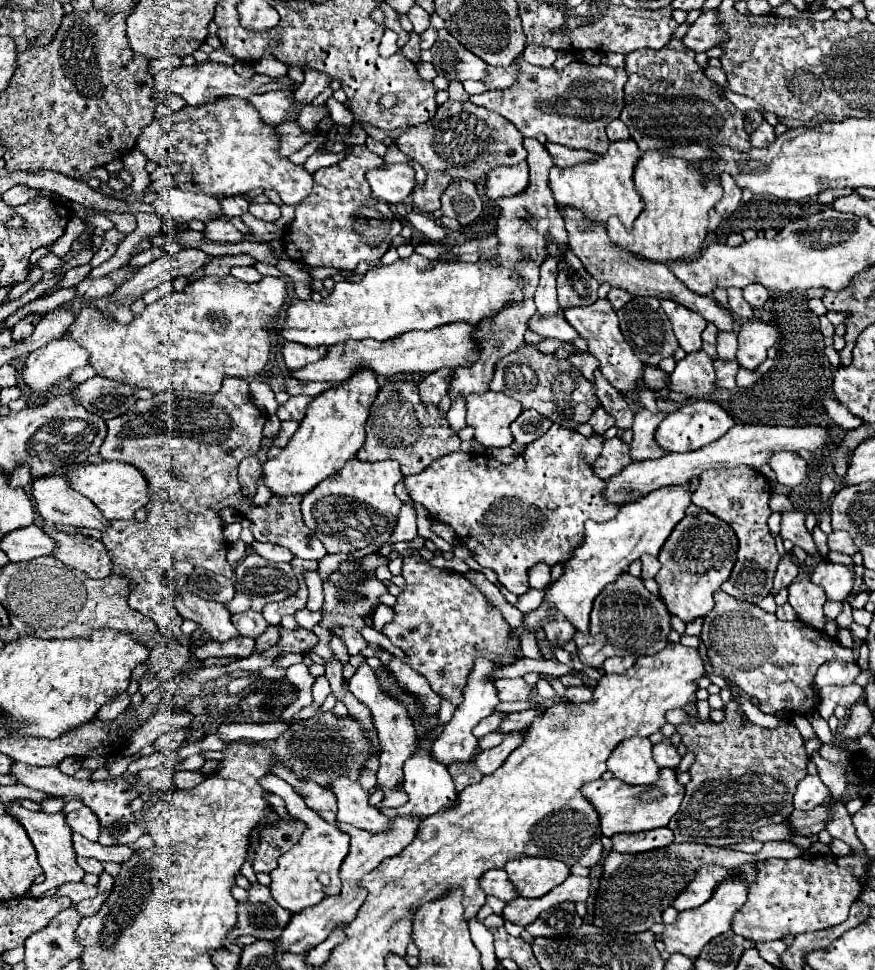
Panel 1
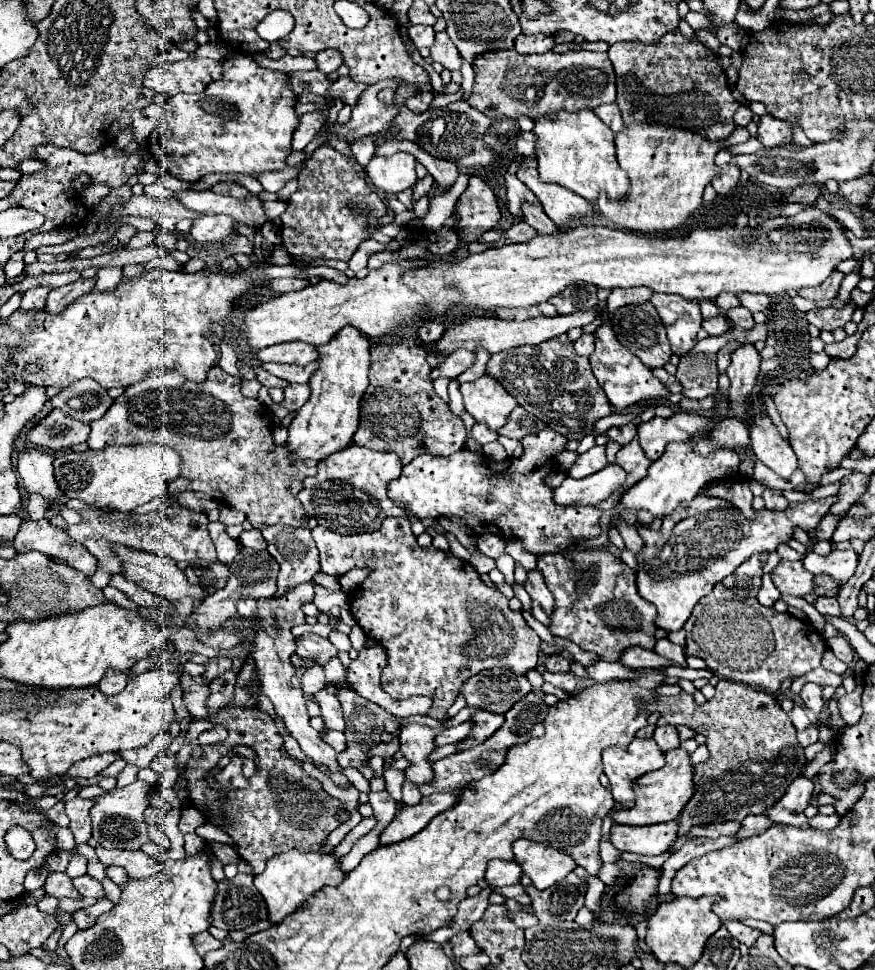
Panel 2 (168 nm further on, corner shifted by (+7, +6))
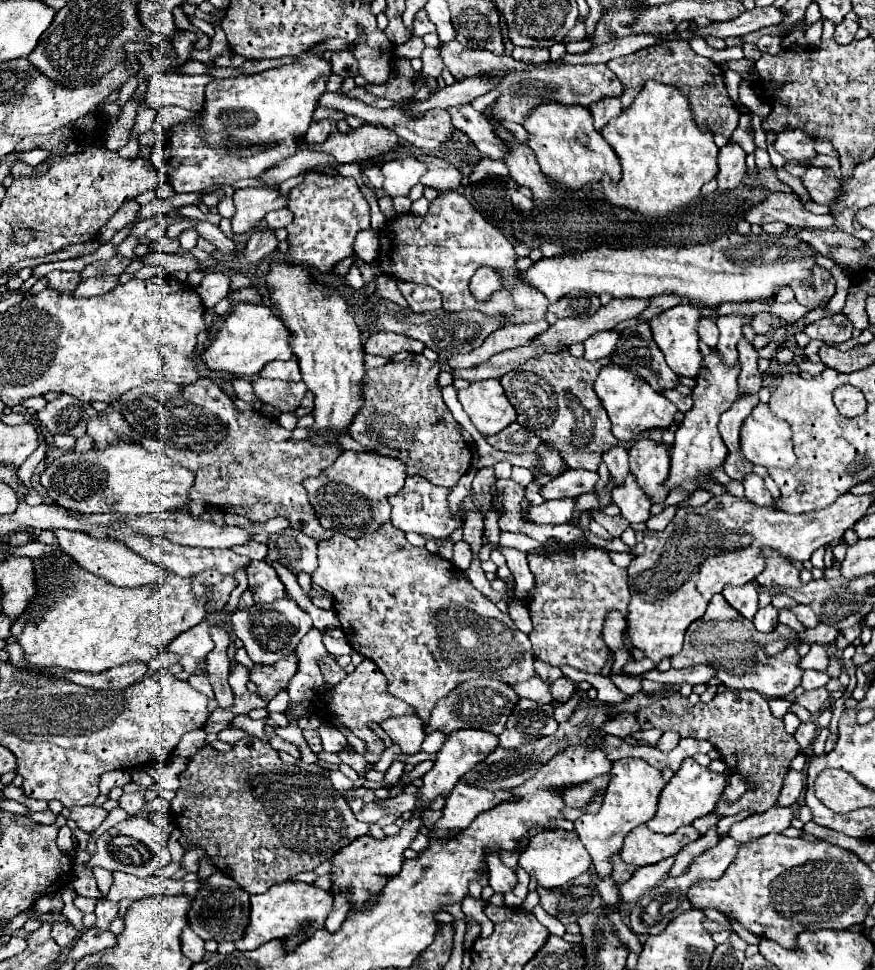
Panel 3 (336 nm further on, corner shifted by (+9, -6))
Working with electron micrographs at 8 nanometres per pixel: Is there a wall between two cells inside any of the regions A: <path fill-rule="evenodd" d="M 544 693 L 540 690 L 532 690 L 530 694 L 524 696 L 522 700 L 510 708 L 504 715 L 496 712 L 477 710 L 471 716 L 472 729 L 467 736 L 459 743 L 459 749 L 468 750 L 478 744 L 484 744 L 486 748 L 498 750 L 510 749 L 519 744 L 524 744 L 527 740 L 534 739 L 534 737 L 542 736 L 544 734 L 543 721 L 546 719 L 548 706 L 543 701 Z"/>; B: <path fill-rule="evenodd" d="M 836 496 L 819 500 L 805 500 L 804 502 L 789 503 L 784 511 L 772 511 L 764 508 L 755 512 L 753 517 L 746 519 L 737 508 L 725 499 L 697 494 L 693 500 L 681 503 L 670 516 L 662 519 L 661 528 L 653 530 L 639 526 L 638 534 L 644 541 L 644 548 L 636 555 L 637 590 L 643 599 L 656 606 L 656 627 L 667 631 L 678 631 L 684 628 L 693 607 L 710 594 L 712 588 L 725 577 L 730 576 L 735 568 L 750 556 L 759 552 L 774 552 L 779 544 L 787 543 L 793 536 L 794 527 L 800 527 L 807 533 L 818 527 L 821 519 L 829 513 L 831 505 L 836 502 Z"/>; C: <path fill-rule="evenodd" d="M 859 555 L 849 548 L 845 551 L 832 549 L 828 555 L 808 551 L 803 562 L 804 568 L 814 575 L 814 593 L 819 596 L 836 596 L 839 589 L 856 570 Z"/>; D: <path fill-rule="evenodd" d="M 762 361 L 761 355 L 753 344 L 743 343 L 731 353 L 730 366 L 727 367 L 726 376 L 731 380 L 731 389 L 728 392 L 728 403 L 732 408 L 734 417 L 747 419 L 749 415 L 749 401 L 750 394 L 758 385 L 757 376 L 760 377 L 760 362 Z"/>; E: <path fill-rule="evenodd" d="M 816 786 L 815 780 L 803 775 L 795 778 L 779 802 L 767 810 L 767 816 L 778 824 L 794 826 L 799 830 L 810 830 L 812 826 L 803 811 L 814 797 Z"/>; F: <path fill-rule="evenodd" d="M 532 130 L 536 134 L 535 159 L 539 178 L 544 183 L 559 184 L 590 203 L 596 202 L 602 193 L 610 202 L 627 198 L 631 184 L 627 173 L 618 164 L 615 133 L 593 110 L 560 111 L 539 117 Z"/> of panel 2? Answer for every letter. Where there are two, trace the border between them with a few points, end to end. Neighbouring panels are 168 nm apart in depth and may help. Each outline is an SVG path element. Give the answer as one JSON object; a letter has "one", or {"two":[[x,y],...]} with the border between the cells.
{"A":{"two":[[504,715],[500,726],[482,742]]},"B":"one","C":{"two":[[814,576],[820,574],[829,575],[840,586]]},"D":"one","E":"one","F":"one"}

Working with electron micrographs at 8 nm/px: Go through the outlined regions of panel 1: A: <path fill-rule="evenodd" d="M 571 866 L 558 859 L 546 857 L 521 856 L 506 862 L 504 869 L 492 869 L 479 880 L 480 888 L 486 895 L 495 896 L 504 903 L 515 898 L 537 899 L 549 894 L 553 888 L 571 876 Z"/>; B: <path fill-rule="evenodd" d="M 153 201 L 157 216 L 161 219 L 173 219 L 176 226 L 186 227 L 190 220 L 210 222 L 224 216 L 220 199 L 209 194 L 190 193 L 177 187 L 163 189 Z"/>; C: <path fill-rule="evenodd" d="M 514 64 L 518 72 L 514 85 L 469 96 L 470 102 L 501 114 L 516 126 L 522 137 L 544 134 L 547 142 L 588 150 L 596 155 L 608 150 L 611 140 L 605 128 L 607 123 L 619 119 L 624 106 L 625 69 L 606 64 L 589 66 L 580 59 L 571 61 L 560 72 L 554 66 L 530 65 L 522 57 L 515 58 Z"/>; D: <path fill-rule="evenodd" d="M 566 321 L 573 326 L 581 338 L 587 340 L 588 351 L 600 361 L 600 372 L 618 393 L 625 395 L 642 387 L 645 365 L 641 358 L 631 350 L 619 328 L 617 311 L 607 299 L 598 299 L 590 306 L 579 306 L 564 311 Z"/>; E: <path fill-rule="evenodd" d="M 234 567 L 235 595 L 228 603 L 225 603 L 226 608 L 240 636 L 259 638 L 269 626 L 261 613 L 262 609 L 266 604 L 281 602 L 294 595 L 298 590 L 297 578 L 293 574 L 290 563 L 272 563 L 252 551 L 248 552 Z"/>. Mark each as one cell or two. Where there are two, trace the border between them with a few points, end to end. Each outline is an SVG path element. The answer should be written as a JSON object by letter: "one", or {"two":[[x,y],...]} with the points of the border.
{"A":{"two":[[504,869],[511,883],[519,896]]},"B":"one","C":"one","D":"one","E":{"two":[[260,612],[254,609],[245,609],[231,615]]}}

